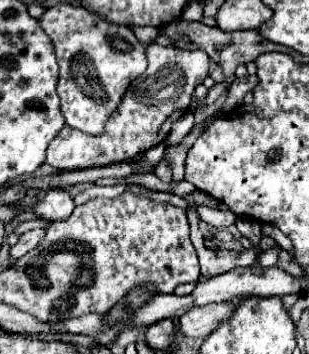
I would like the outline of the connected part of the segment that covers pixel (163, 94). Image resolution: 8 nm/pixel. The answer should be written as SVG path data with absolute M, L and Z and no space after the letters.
M150 44L146 48L148 68L140 74L130 90L124 94L120 112L112 116L108 128L100 136L88 136L86 132L64 126L46 150L46 162L58 170L82 170L94 166L110 166L126 160L134 160L148 148L166 140L172 124L182 118L192 102L194 88L208 76L210 58L202 50L178 50L172 46Z

